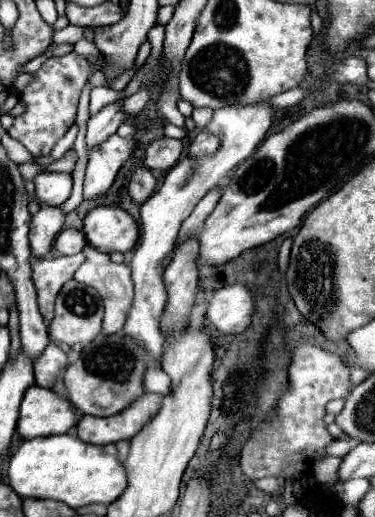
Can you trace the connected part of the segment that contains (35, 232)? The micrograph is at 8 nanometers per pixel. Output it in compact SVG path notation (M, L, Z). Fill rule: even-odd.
M41 206L39 212L33 216L29 242L31 242L31 252L37 260L51 254L51 246L63 228L63 222L65 222L65 216L61 208Z

